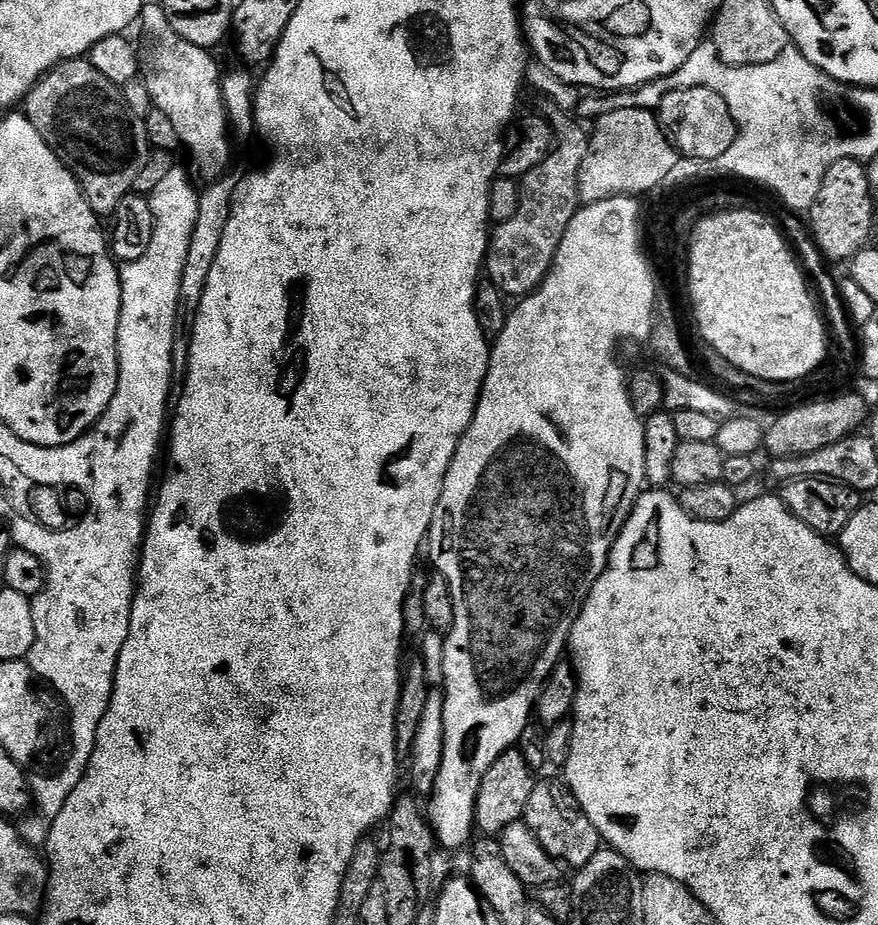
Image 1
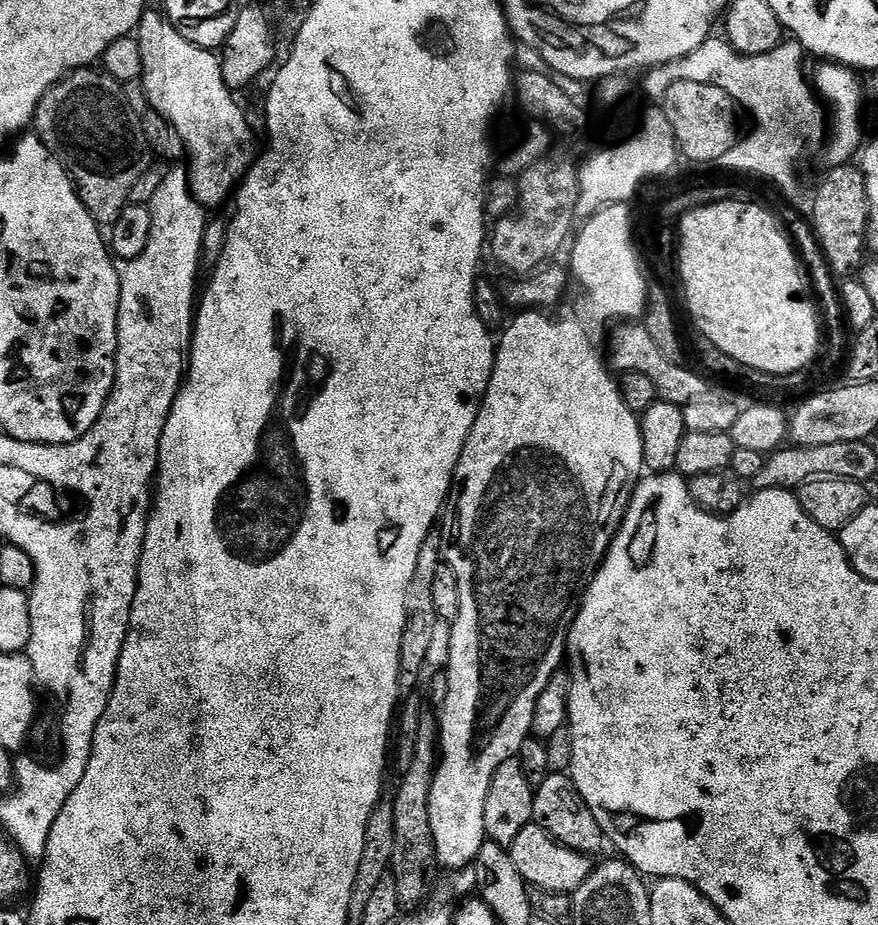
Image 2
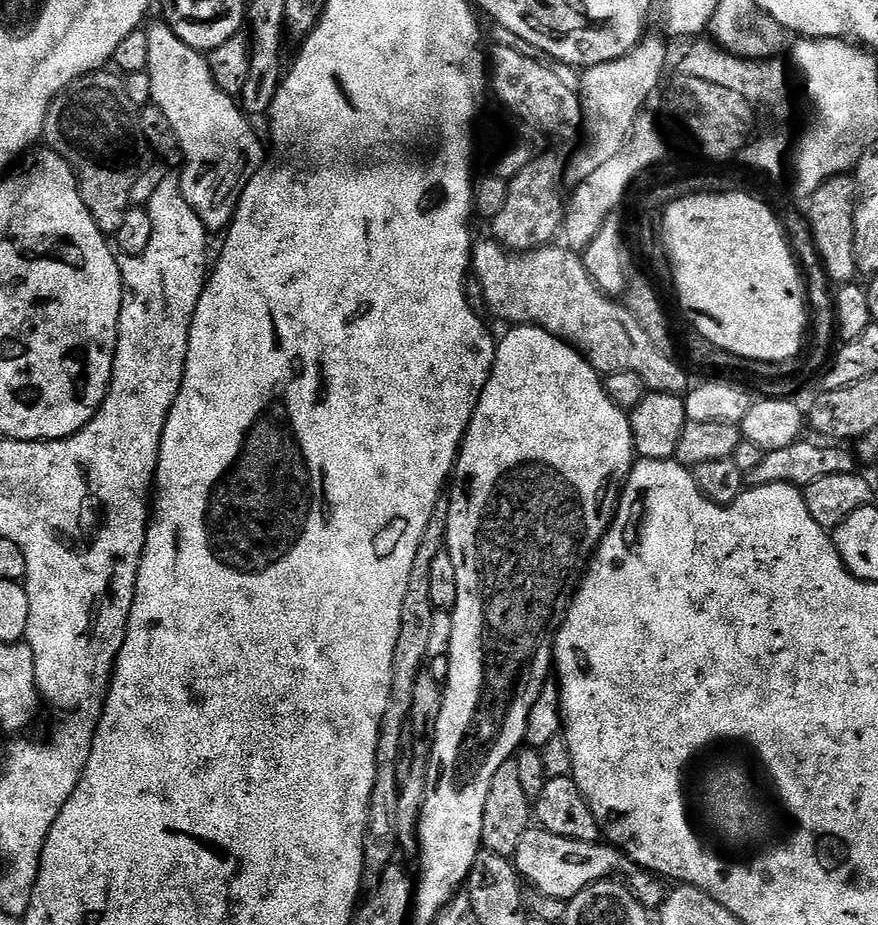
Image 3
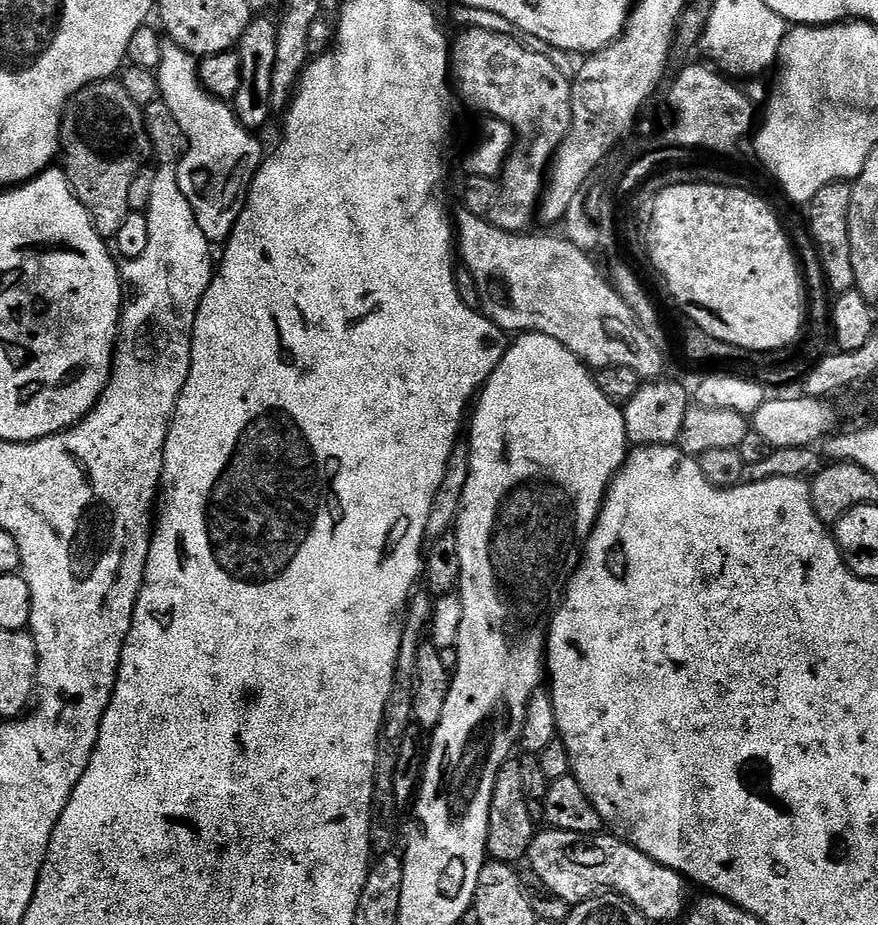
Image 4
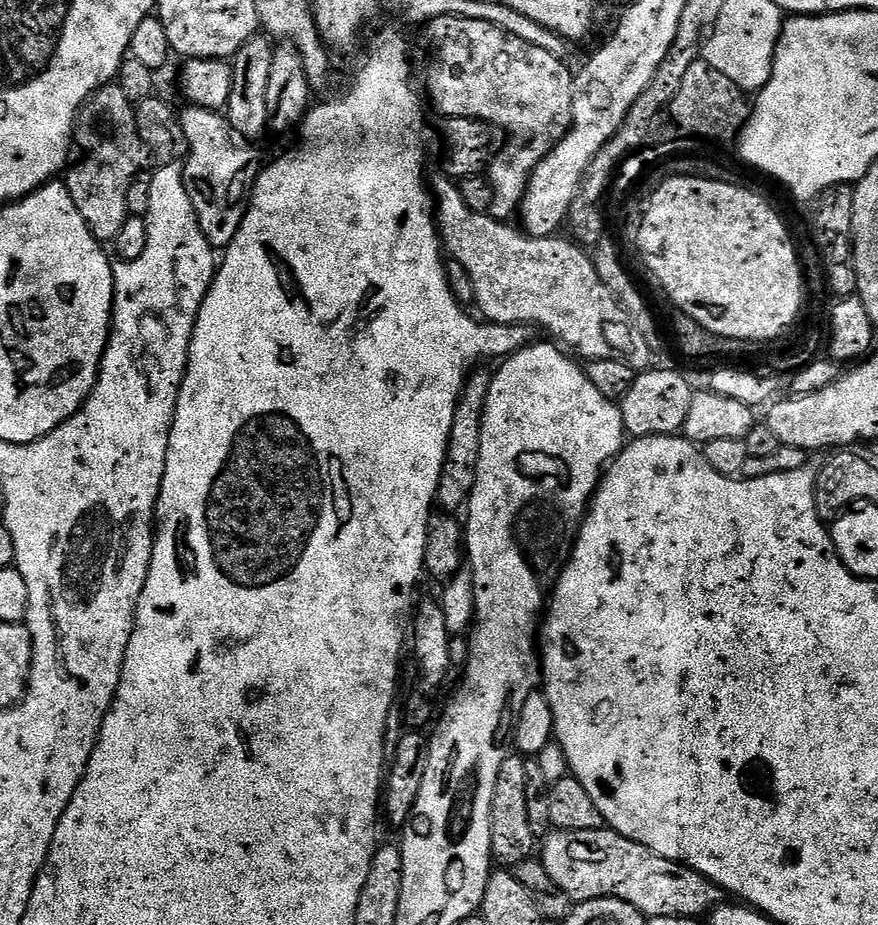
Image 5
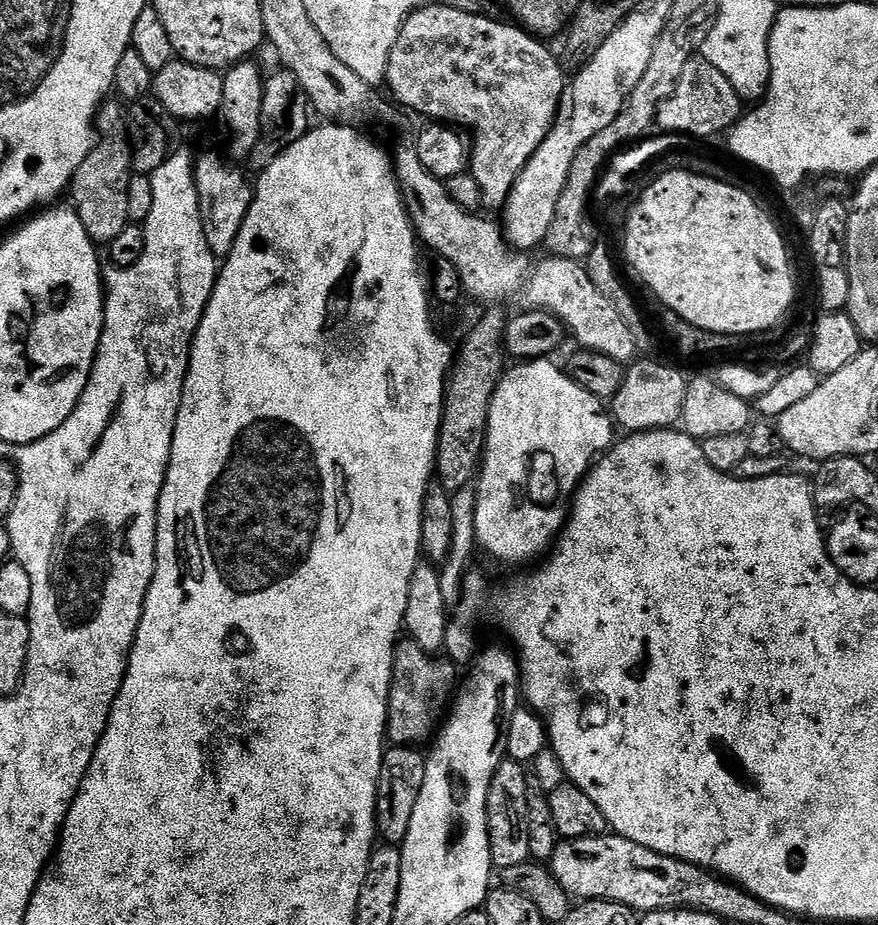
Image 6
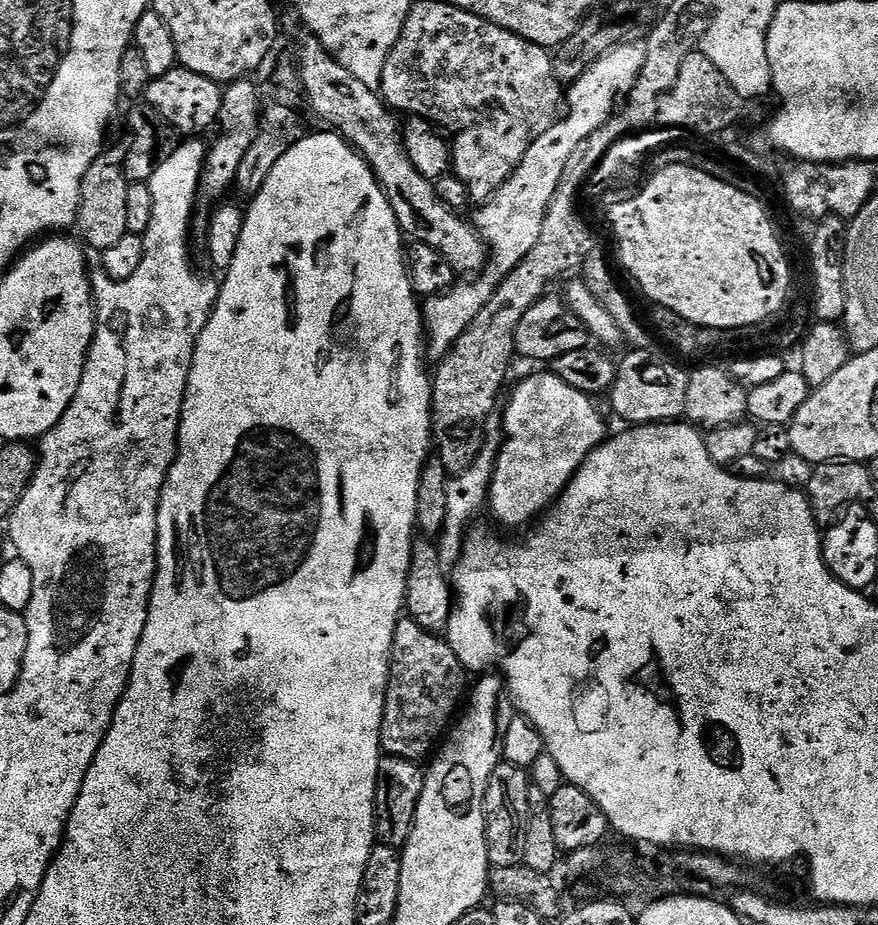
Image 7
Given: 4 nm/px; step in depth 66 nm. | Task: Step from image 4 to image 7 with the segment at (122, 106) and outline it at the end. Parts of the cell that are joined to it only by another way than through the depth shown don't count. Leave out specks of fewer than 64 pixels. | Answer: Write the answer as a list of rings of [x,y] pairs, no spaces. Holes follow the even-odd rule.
[[[109,147],[86,170],[80,187],[80,205],[76,215],[75,227],[80,228],[79,239],[89,249],[99,253],[105,252],[110,246],[114,246],[126,233],[126,194],[129,182],[124,176],[124,154],[118,147]]]

